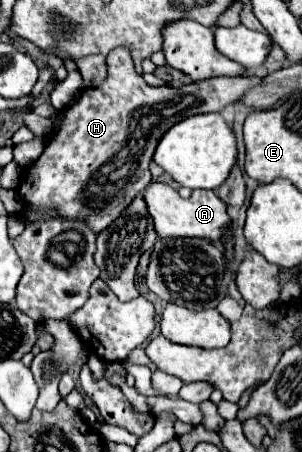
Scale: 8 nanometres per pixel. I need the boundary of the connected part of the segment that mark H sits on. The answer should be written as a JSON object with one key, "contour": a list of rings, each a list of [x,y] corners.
{"contour":[[[114,48],[106,62],[106,82],[98,88],[86,88],[82,96],[62,112],[62,120],[46,140],[42,156],[20,176],[18,196],[24,204],[34,206],[42,214],[56,210],[56,216],[44,214],[36,218],[36,222],[50,218],[84,220],[94,234],[102,232],[122,214],[134,196],[150,184],[152,176],[148,164],[152,162],[154,144],[158,144],[166,128],[194,114],[220,112],[262,82],[260,76],[246,70],[246,74],[240,76],[216,76],[180,88],[152,88],[134,72],[126,48]]]}

